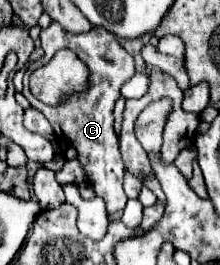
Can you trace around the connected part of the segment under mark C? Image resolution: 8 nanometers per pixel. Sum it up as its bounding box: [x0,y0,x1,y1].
[23,23,135,215]

